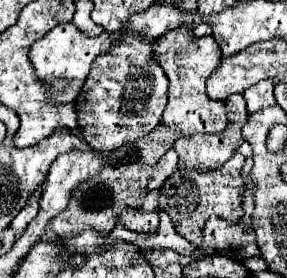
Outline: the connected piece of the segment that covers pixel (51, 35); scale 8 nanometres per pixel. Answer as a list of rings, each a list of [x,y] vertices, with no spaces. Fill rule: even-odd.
[[[59,23],[31,47],[29,55],[37,77],[53,91],[53,101],[65,103],[73,101],[79,95],[95,57],[109,51],[109,47],[115,43],[119,43],[119,35],[103,33],[99,37],[87,37],[73,23]]]

